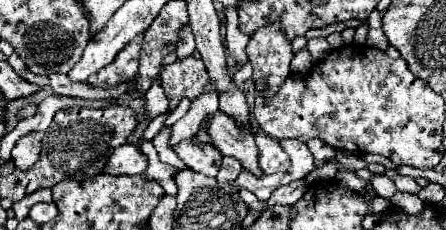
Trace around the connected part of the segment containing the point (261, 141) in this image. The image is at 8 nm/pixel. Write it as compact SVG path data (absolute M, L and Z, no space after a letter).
M256 135L256 145L260 151L260 165L266 175L278 173L278 171L288 171L290 159L276 139L272 139L268 135Z

